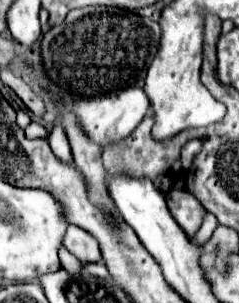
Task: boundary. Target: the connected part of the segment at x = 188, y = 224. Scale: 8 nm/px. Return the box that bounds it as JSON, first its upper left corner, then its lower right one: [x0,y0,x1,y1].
[167,191,205,237]

